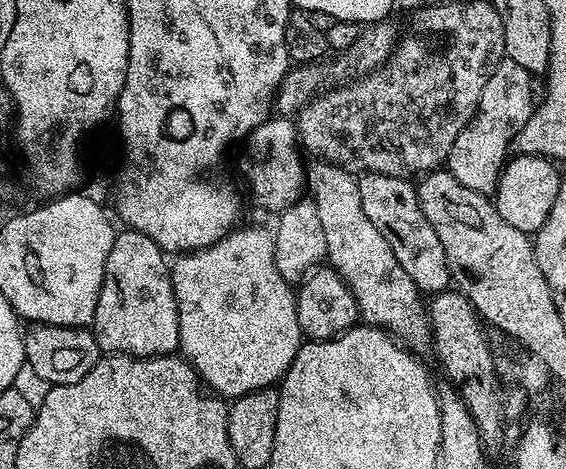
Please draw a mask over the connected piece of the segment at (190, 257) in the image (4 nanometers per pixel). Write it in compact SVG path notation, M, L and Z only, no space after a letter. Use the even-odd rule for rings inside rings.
M232 228L226 237L222 237L217 243L213 243L207 249L199 249L195 253L185 253L176 256L170 262L171 282L175 288L175 298L177 299L177 315L179 316L179 349L182 356L190 361L196 373L199 374L199 380L208 390L214 391L218 396L224 399L234 399L244 397L258 389L266 389L274 386L276 382L282 378L287 372L287 368L293 363L293 359L297 355L300 345L303 344L305 338L299 320L297 319L297 307L295 306L296 294L293 292L292 286L285 283L285 279L281 279L280 273L277 271L277 263L273 259L273 251L275 250L275 239L270 232L267 233L263 229L239 229Z

